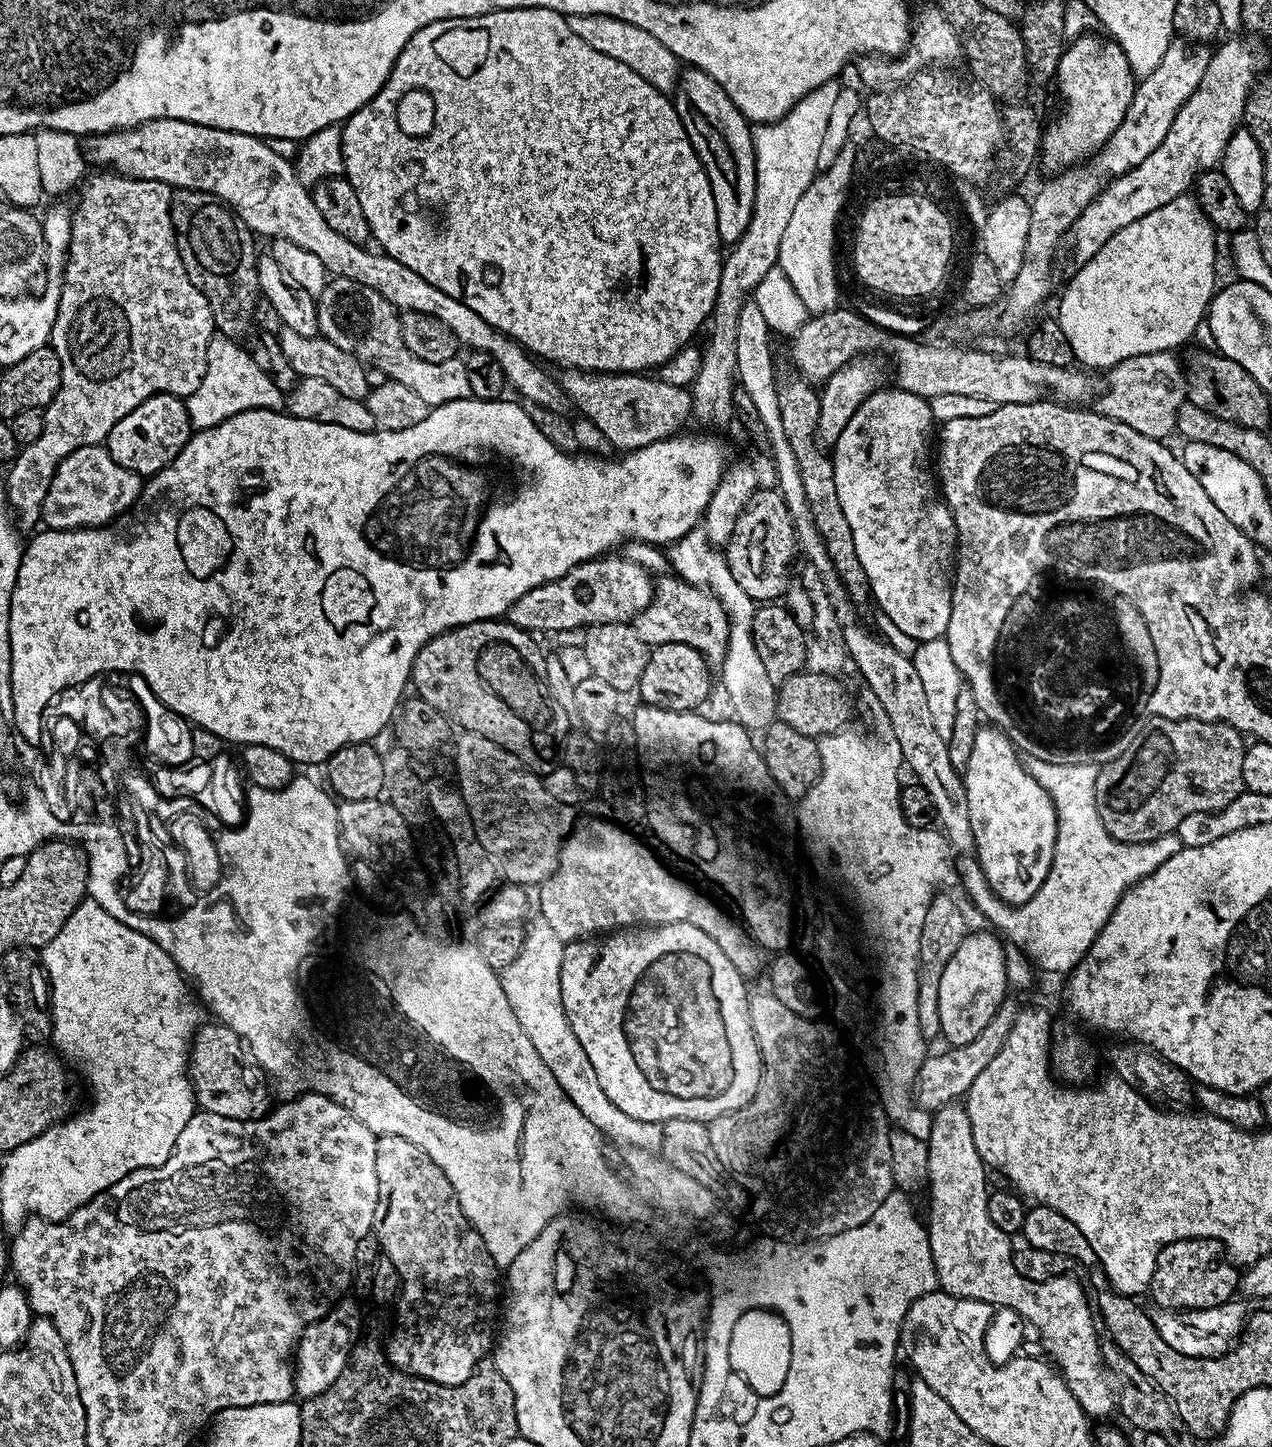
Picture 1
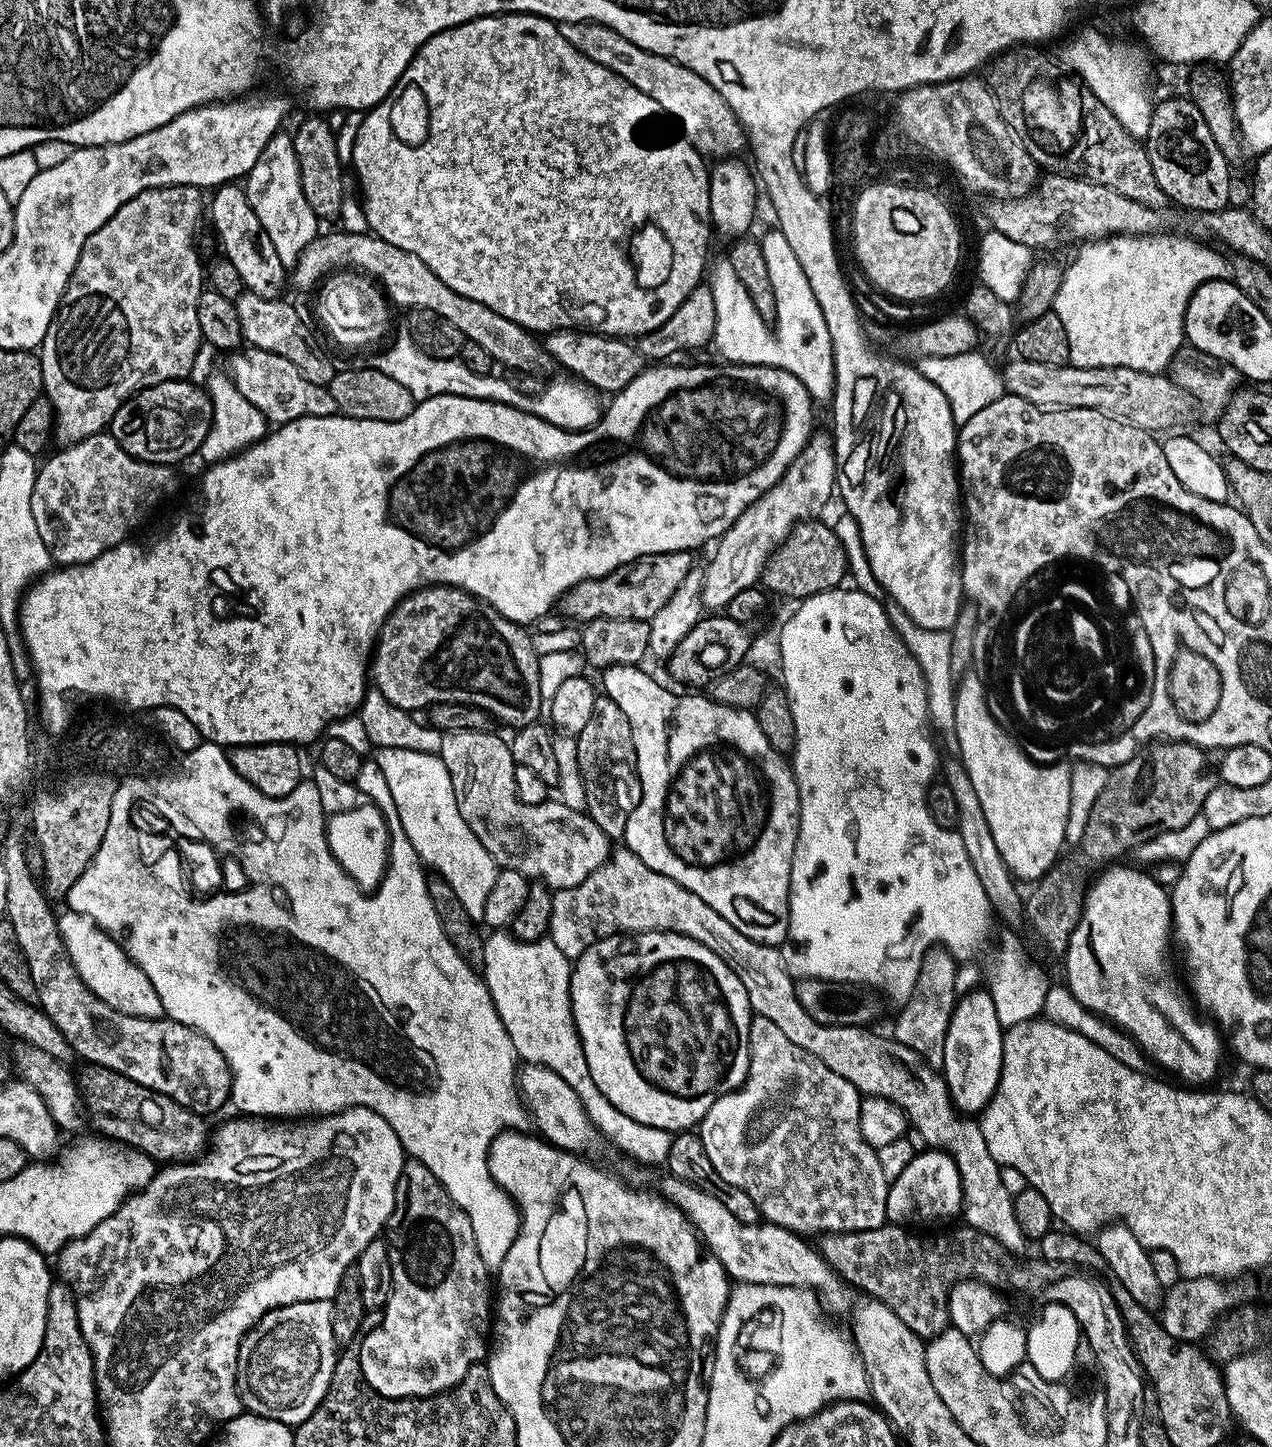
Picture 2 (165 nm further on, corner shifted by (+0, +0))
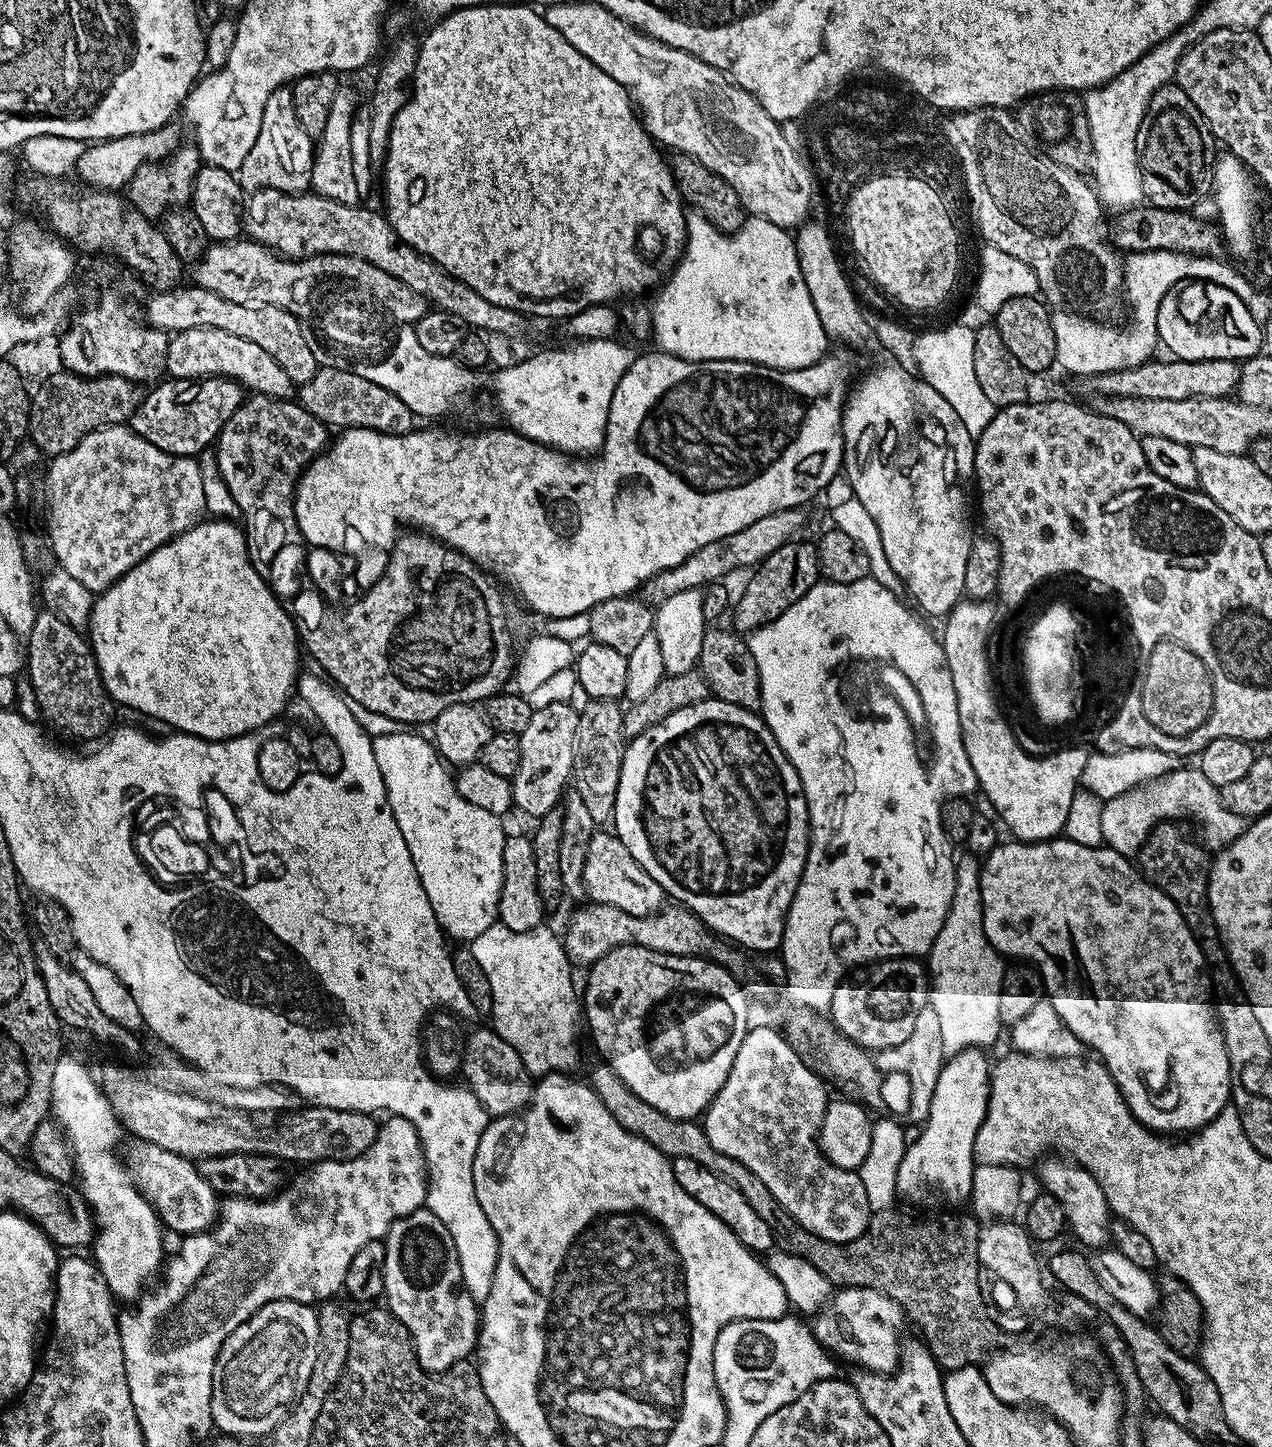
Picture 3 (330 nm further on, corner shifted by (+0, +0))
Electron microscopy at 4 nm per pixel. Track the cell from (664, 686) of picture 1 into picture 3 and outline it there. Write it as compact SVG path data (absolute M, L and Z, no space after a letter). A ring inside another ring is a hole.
M789 542L778 546L774 554L770 554L761 564L756 565L740 601L735 601L731 609L731 627L740 634L751 634L764 624L777 620L783 612L790 610L794 602L798 602L821 579L820 553L817 545L796 544Z

